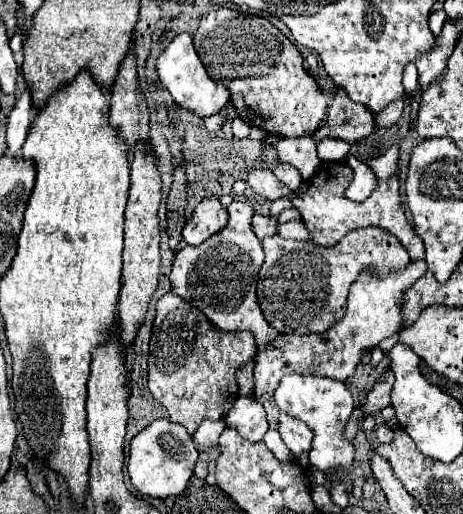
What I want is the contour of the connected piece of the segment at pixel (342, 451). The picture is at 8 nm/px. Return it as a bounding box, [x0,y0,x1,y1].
[276,376,354,470]

